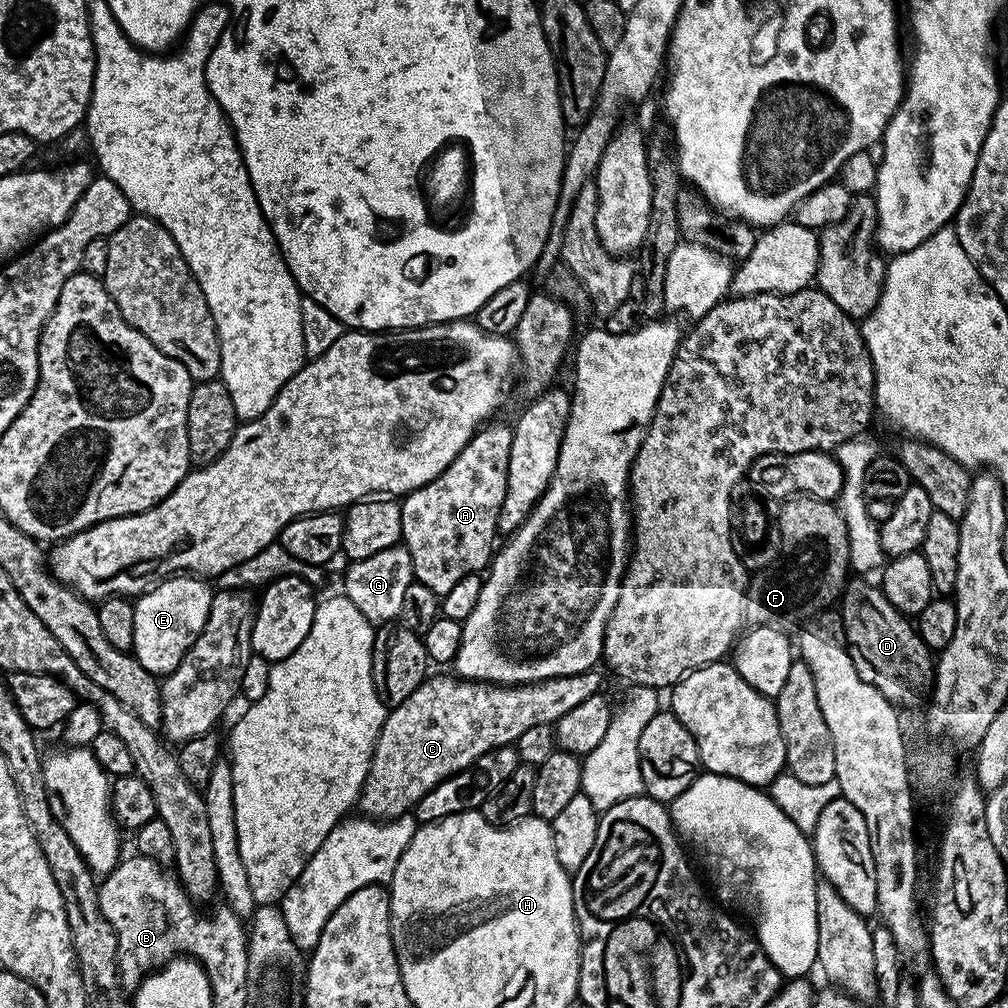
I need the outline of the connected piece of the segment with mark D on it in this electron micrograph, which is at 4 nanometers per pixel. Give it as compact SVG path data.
M852 578L845 583L841 593L840 613L844 622L844 633L847 636L847 645L854 662L858 676L864 682L870 682L887 698L888 701L904 706L914 706L920 700L920 692L924 686L929 685L930 679L935 675L935 659L933 651L921 638L911 619L886 598L881 587L876 587L864 578Z

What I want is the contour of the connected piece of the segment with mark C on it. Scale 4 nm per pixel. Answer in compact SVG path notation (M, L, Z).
M599 671L583 672L582 674L574 674L573 676L559 676L553 680L542 680L539 684L517 684L515 686L501 686L499 684L485 684L478 680L461 680L455 675L434 676L429 675L427 679L398 707L391 709L384 717L384 725L380 731L380 737L376 739L376 749L372 755L372 765L368 771L368 777L364 783L364 788L360 791L358 808L361 808L365 817L371 818L377 822L387 822L389 820L397 820L400 816L407 816L415 809L416 804L426 794L430 794L430 790L434 790L434 786L438 786L440 782L446 778L450 778L454 774L458 774L462 770L466 770L466 766L470 766L478 758L482 758L482 754L486 754L495 748L507 748L515 745L516 739L530 730L530 726L542 726L543 724L555 725L558 718L562 718L562 714L566 714L570 710L574 710L574 706L586 702L586 698L597 695L601 691Z

